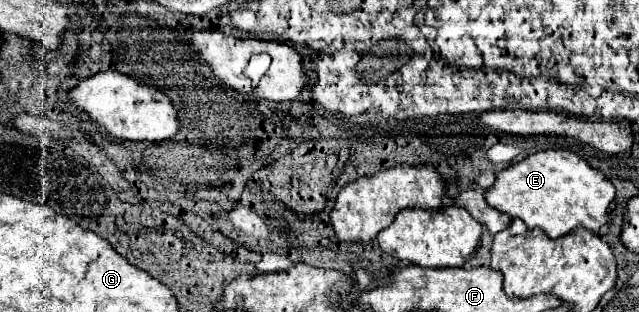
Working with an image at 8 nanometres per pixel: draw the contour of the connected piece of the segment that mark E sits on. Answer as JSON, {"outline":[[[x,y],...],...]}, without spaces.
{"outline":[[[546,149],[508,165],[496,173],[496,181],[486,189],[486,203],[500,213],[522,219],[526,227],[540,227],[556,239],[576,227],[598,231],[608,221],[608,205],[614,199],[614,185],[608,183],[582,157],[562,149]]]}

